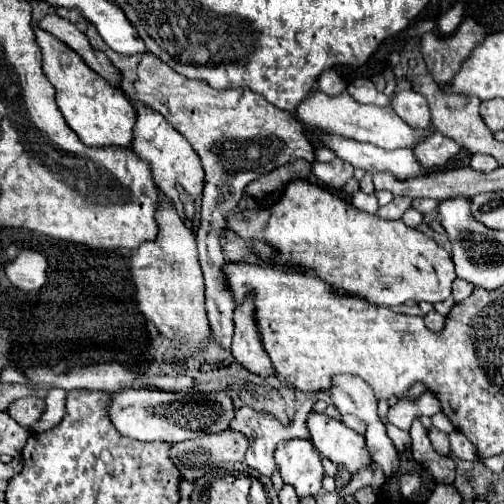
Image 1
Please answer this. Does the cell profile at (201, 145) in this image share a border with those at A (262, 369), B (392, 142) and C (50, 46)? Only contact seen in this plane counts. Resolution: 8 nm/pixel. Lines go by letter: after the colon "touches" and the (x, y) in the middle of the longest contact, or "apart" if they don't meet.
A: touches (233, 329)
B: touches (299, 121)
C: touches (124, 94)

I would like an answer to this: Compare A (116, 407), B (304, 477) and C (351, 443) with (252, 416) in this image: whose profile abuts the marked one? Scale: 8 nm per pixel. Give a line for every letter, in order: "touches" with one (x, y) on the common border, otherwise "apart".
A: touches (230, 420)
B: touches (280, 442)
C: touches (307, 426)

